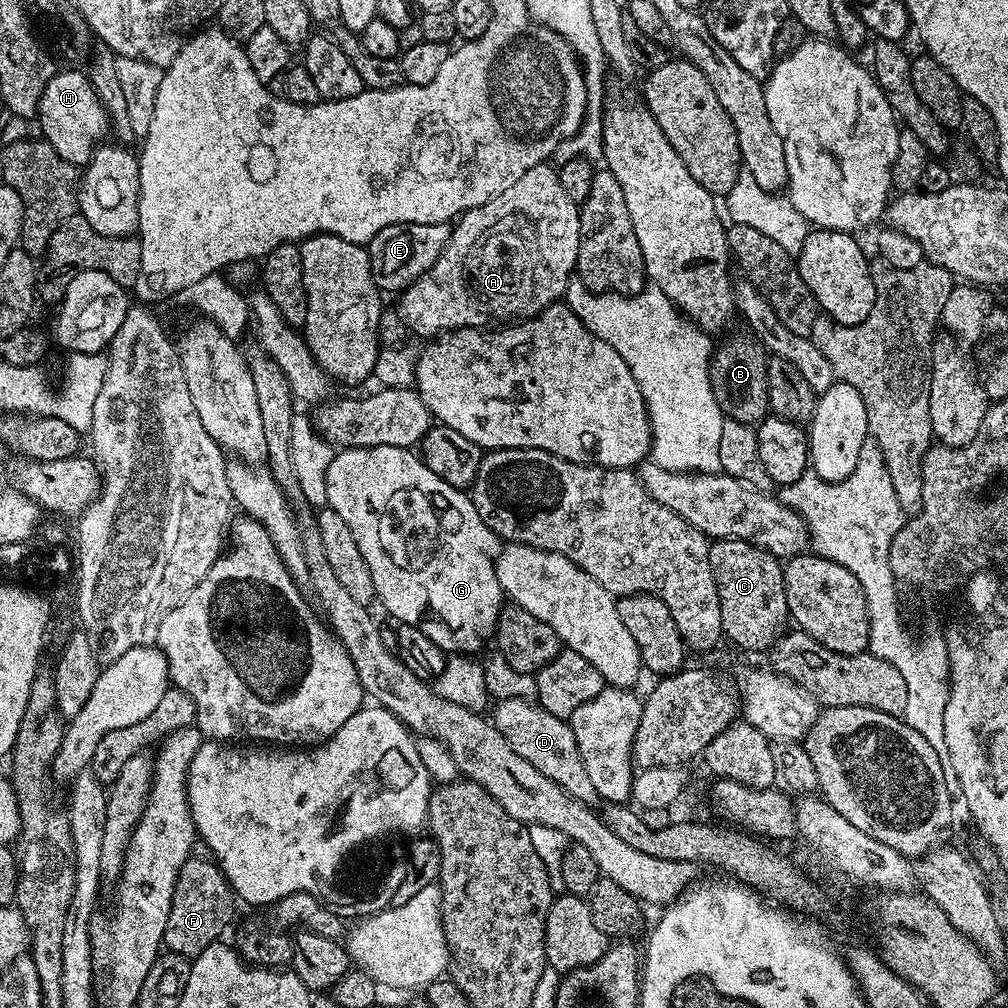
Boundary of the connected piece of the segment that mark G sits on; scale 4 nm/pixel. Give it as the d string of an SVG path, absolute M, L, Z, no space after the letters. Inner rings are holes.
M374 446L373 448L346 448L335 453L326 472L327 507L333 508L350 526L354 533L354 542L358 542L358 550L362 550L362 558L366 558L366 566L370 566L370 574L374 578L376 600L400 624L415 624L434 646L438 646L446 654L476 654L484 643L491 641L496 635L496 624L500 620L502 605L505 603L504 587L500 585L496 573L495 559L500 554L502 541L495 536L482 522L478 510L474 506L471 495L467 491L450 486L434 470L427 468L415 451L398 446Z

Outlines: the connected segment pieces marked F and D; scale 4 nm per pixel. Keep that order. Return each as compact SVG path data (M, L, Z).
M199 854L188 857L178 874L178 882L174 886L174 902L170 906L170 918L166 921L166 934L164 935L163 947L170 952L177 952L189 958L195 958L206 950L206 946L217 943L220 936L228 927L233 927L232 919L236 916L236 904L238 897L228 885L228 879L222 874L222 870L211 859L203 860Z
M501 699L496 706L495 726L515 753L526 758L531 766L576 800L592 802L597 799L596 788L586 774L586 766L582 762L582 754L569 721L559 720L531 699Z

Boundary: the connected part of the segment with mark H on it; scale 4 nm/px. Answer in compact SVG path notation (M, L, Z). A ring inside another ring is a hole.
M72 66L66 68L65 72L64 69L57 70L42 90L38 109L39 135L54 146L66 162L83 166L92 156L93 149L109 135L109 120L89 77L84 72L75 72Z

